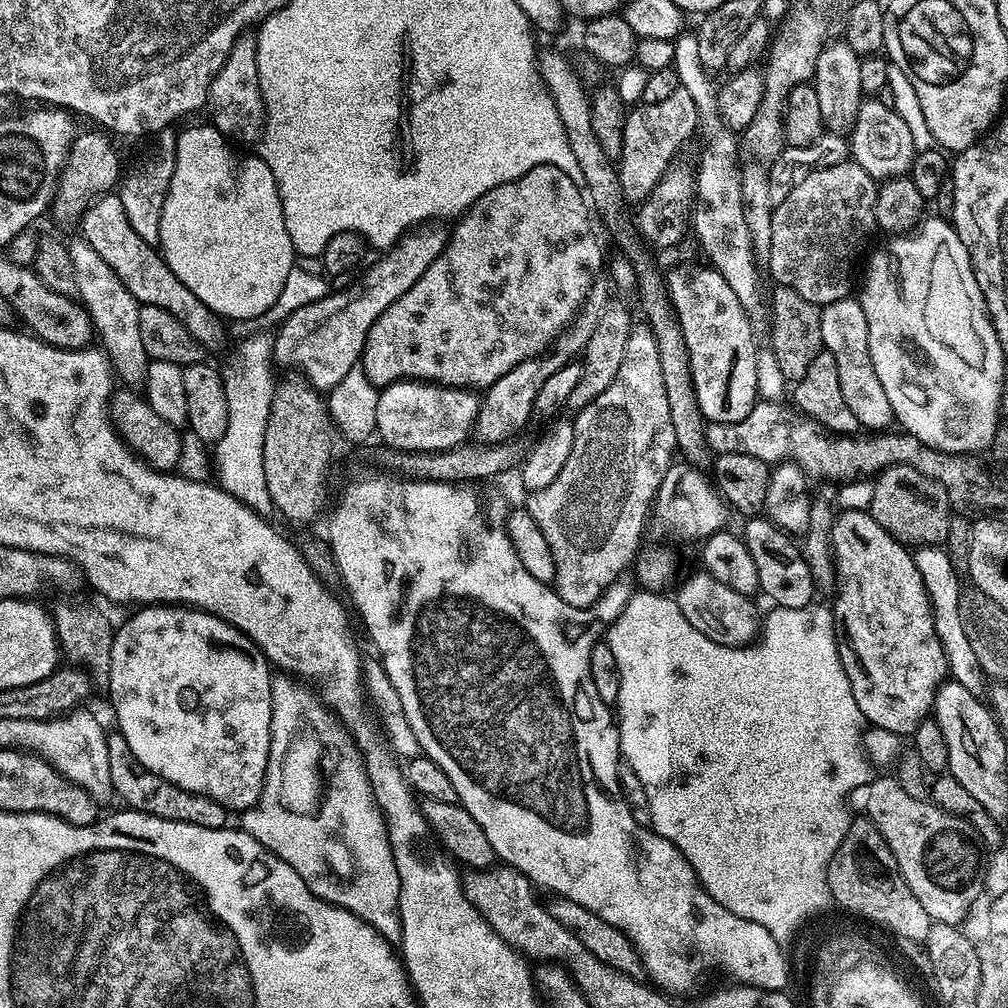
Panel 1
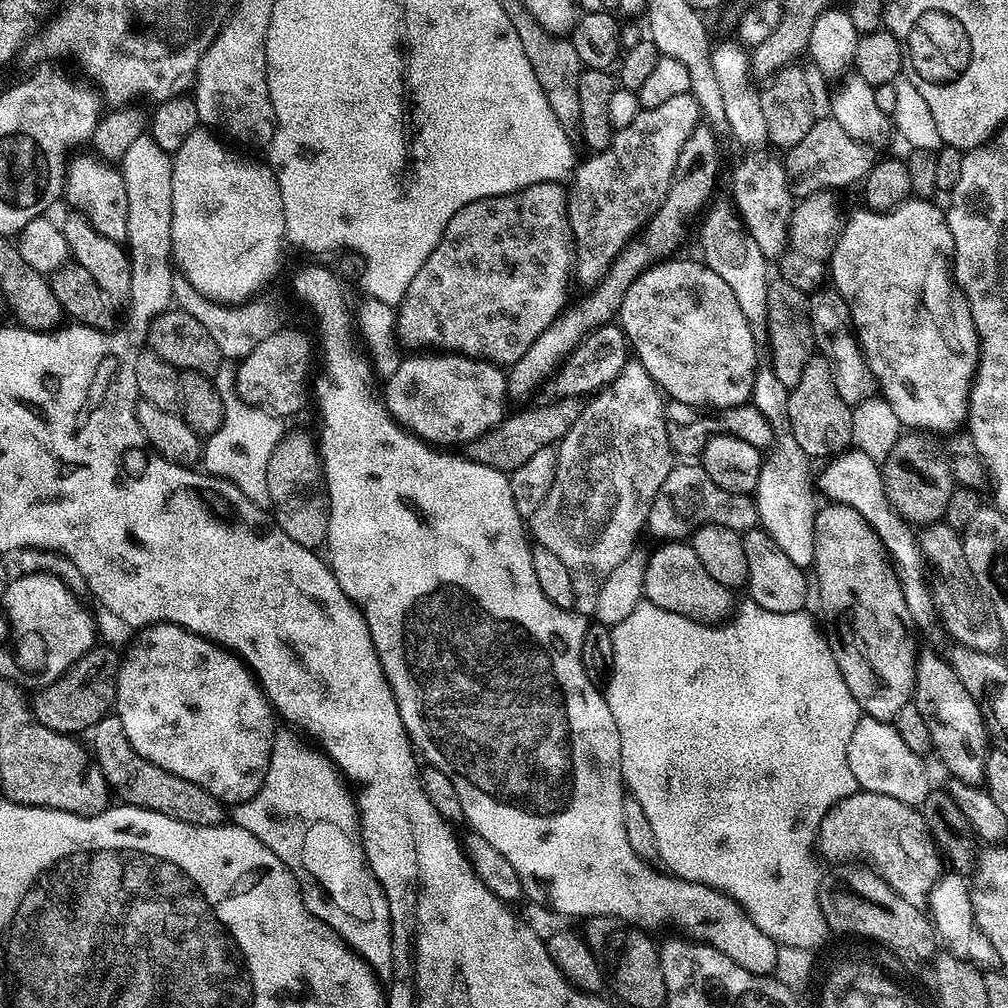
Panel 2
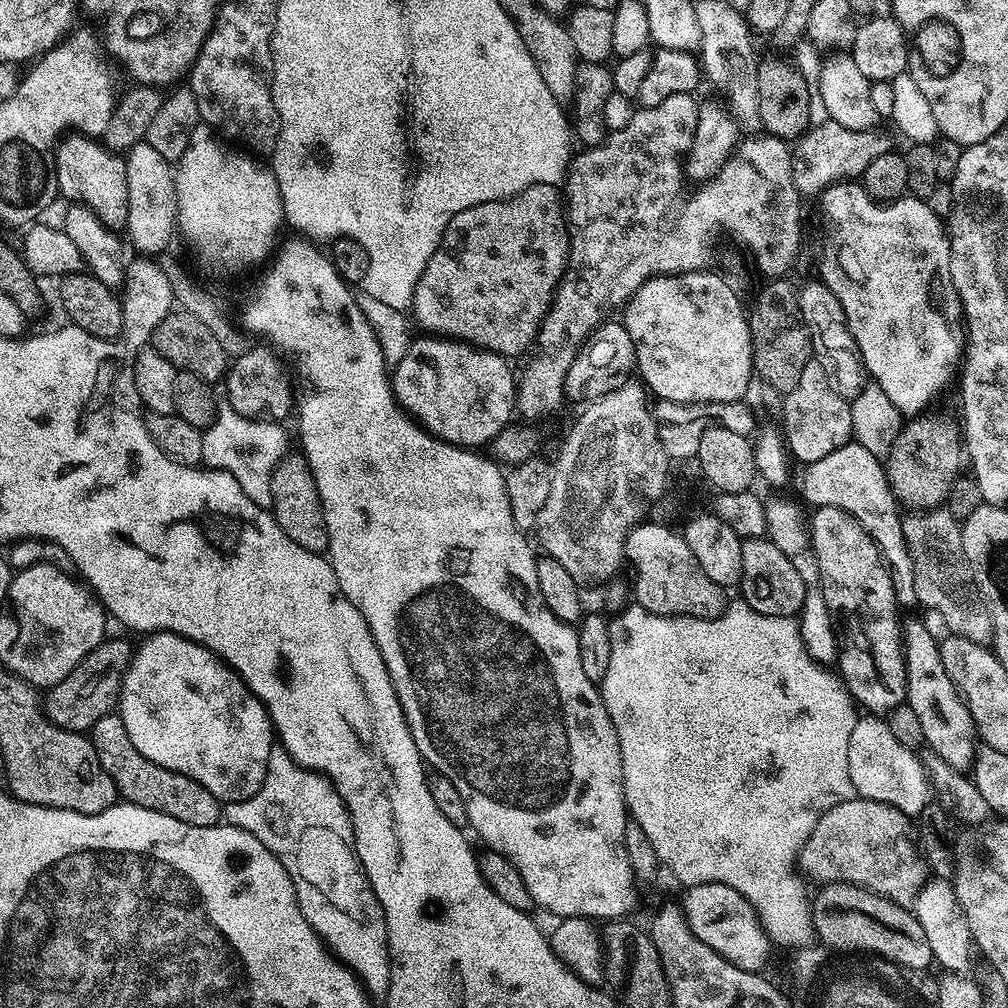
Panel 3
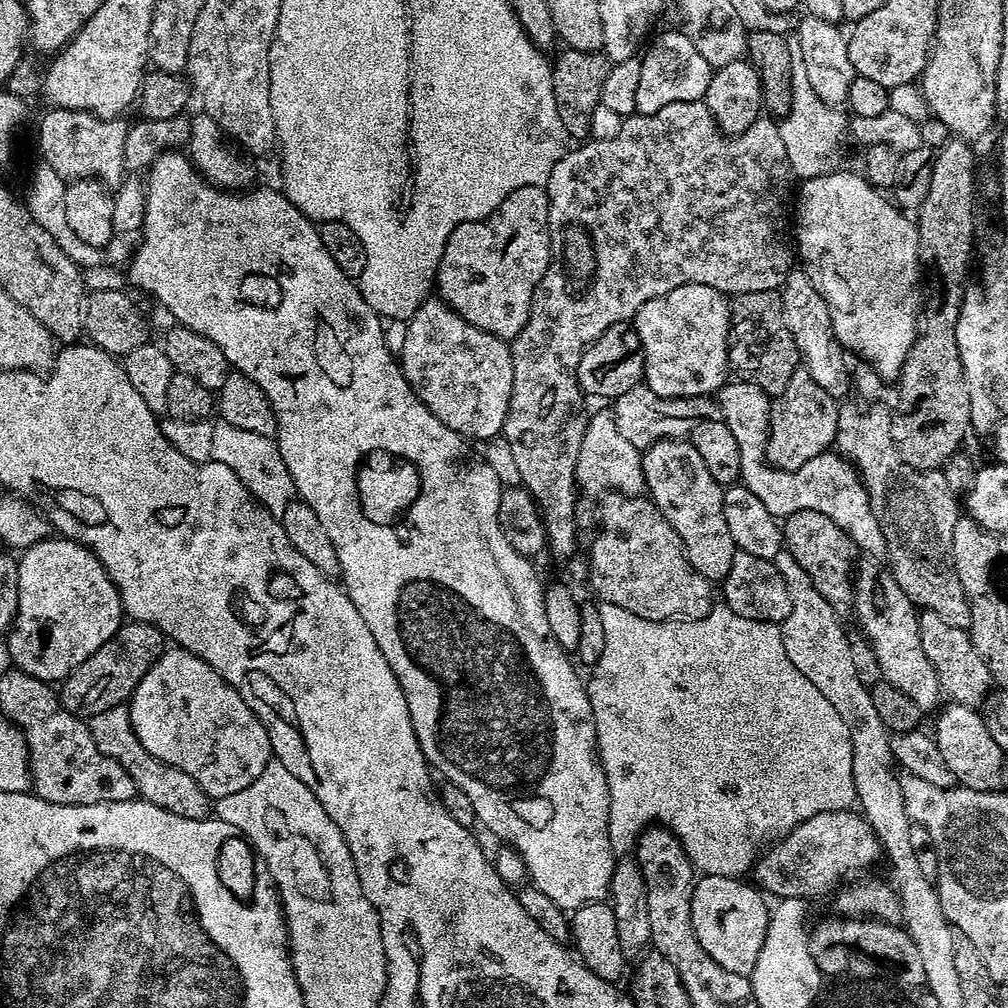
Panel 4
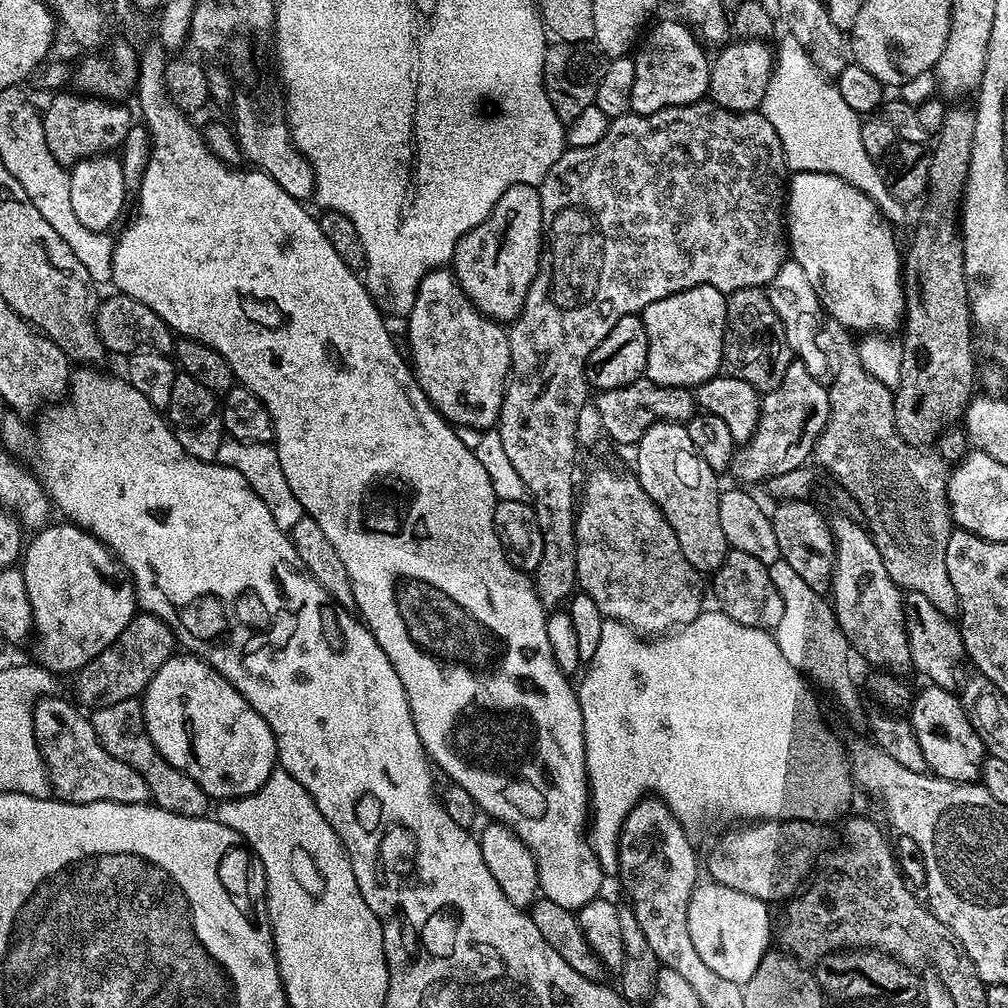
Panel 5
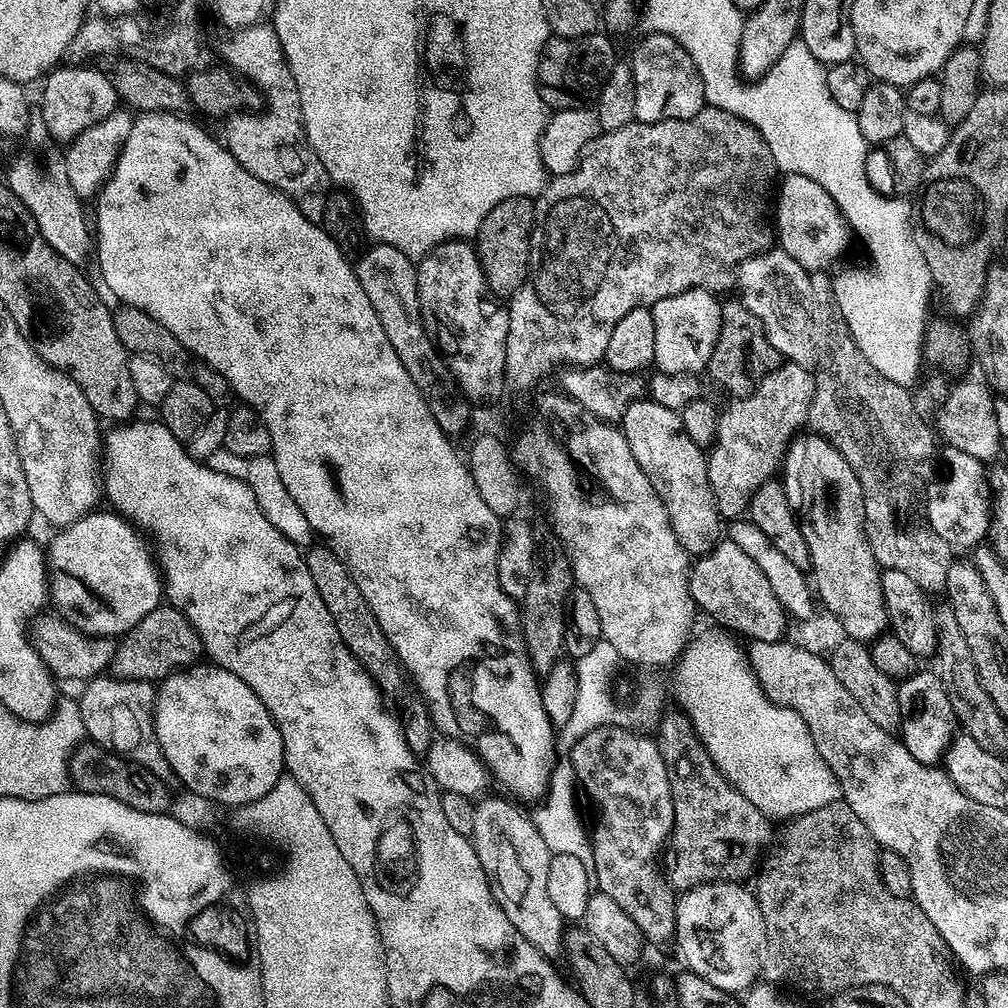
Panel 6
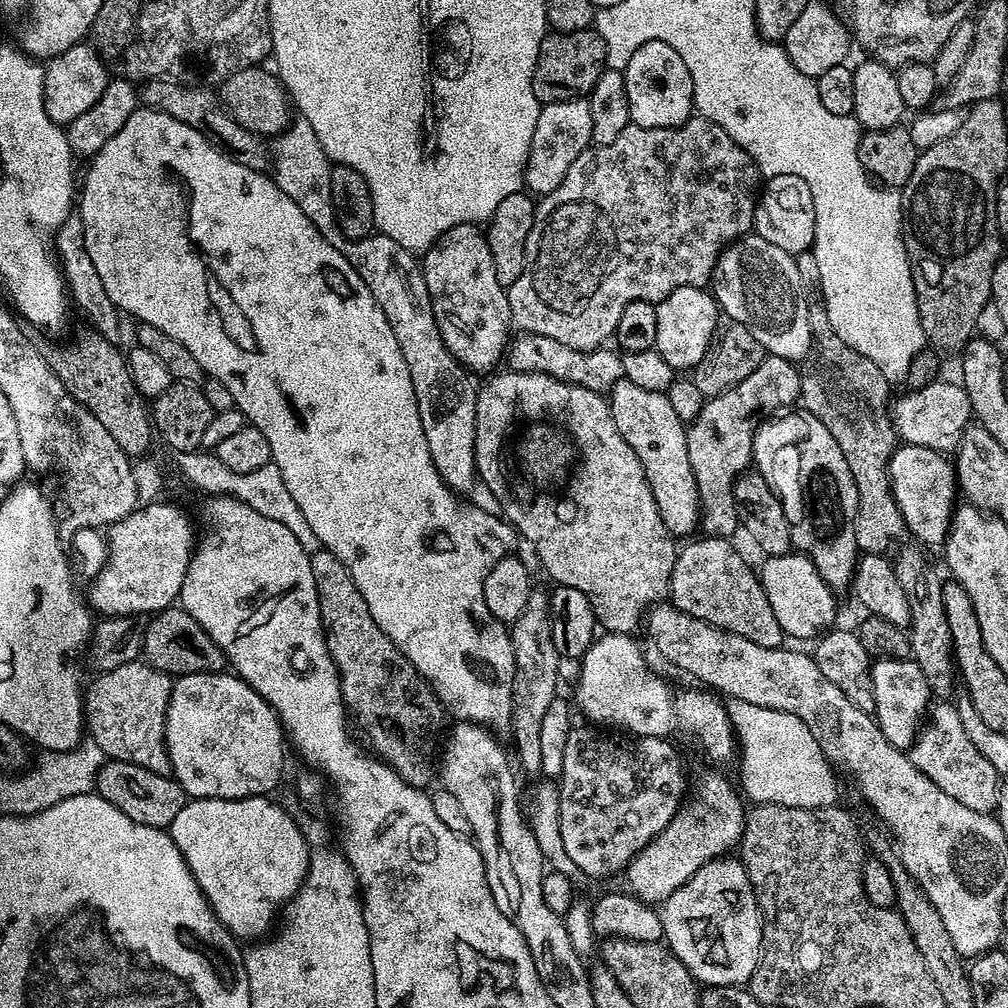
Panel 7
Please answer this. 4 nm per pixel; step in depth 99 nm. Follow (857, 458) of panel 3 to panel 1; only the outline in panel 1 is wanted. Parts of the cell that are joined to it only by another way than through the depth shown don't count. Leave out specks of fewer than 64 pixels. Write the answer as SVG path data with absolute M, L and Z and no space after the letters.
M926 544L917 547L914 555L918 566L918 574L922 576L928 602L932 607L934 630L948 659L948 670L951 679L958 681L967 688L979 689L982 673L978 666L978 658L974 658L974 650L970 647L970 641L966 638L966 629L962 627L962 614L960 613L961 577L952 564L952 560L948 557L948 549L944 546Z

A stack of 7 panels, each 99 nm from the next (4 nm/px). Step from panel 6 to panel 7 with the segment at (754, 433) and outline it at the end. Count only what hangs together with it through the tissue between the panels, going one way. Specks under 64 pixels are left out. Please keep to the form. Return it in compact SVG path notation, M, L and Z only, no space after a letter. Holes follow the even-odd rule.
M769 355L758 366L758 370L750 374L750 378L738 382L735 387L742 391L738 394L733 390L721 392L712 398L711 407L704 405L708 410L701 410L704 428L687 432L690 466L694 470L694 482L698 482L702 528L716 538L731 537L731 532L738 528L738 505L732 490L736 477L749 471L754 460L754 434L747 430L749 412L756 407L759 409L769 405L778 410L795 405L792 403L800 400L800 373L793 361ZM708 420L716 420L716 424L708 424Z

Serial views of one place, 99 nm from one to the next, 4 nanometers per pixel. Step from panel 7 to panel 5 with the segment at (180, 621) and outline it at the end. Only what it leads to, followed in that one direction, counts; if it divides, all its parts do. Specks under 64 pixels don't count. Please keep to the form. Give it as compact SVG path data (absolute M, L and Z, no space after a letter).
M141 611L132 617L127 630L117 638L116 643L102 650L102 654L95 656L86 667L80 669L75 677L75 699L88 710L137 699L152 681L154 674L162 670L165 662L177 655L177 652L176 636L170 626L149 612Z

